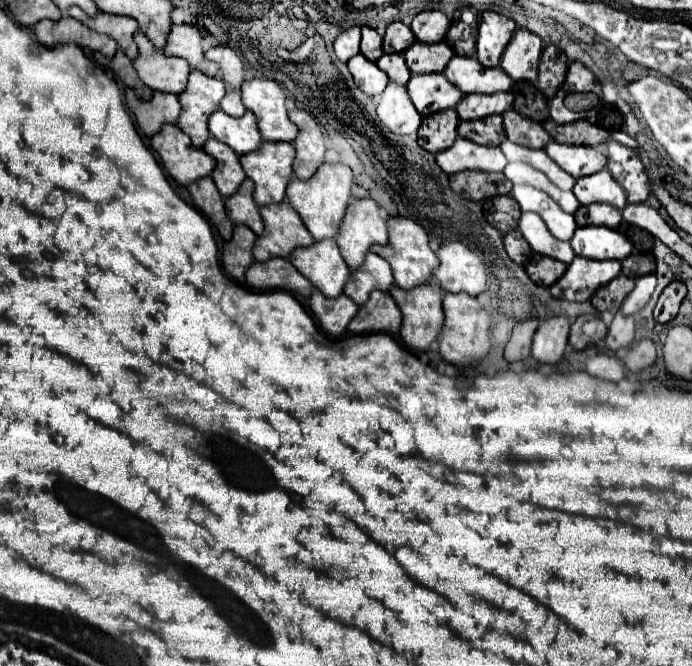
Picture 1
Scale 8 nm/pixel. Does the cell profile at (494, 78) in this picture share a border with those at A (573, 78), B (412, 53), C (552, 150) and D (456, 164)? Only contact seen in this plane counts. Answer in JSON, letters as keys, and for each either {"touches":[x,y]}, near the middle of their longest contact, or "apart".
{"A":"apart","B":{"touches":[448,63]},"C":"apart","D":"apart"}

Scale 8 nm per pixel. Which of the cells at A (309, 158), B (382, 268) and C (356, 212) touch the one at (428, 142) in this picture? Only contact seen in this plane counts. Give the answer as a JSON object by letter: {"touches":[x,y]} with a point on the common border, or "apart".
{"A":"apart","B":"apart","C":"apart"}

